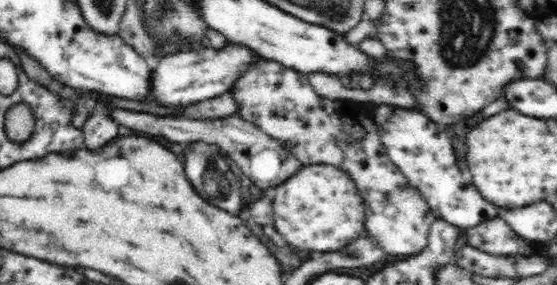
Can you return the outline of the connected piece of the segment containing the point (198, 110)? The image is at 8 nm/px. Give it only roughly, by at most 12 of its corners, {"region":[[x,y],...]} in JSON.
{"region":[[231,93],[184,108],[173,117],[214,119],[235,115]]}

